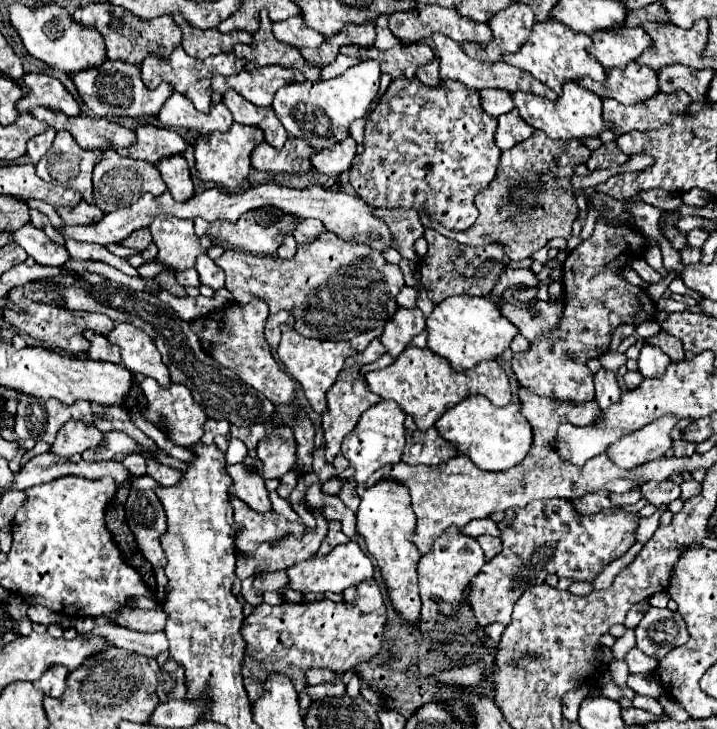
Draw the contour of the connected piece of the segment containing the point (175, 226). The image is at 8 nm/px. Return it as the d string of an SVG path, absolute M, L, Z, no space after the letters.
M158 215L148 229L158 247L156 259L176 271L194 267L196 257L206 253L212 244L210 237L200 238L194 233L194 223L190 219Z

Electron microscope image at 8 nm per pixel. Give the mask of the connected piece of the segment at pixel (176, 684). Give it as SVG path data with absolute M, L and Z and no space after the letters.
M168 659L160 671L158 671L158 685L156 693L160 701L170 701L170 699L184 699L186 695L186 683L184 683L184 667L180 667L176 661Z

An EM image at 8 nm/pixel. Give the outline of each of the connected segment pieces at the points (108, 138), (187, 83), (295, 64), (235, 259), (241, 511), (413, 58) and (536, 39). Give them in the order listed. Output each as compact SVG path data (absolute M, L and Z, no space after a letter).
M36 107L30 113L36 115L38 121L44 121L50 127L54 127L56 131L64 129L72 133L72 137L82 149L106 151L110 145L130 147L136 143L136 135L132 129L126 129L124 125L108 121L108 119L90 119L84 115L68 117L60 111L52 111L46 107Z
M178 45L172 55L168 59L164 57L154 57L154 55L148 55L142 65L140 65L140 71L142 71L142 81L148 89L154 89L158 87L162 81L170 83L174 91L178 91L180 95L184 95L186 99L192 101L192 105L206 113L210 109L210 103L212 103L212 87L210 87L210 81L214 75L232 75L232 73L238 73L244 69L244 59L236 57L234 53L220 53L220 55L214 55L214 57L208 57L208 59L196 59L196 57L190 57L186 55L186 51Z
M266 13L260 15L260 27L252 35L252 53L254 53L254 65L264 67L264 65L282 65L290 69L300 69L306 79L318 81L320 79L320 67L312 67L304 61L300 51L292 45L280 43L274 33L272 33L272 21L268 19Z
M320 233L312 243L298 245L298 251L290 259L274 257L274 255L252 255L244 251L228 249L220 259L216 259L216 265L226 273L224 287L234 295L238 303L250 303L250 297L264 299L268 303L270 313L288 311L294 315L296 325L294 329L304 337L314 339L326 339L326 341L350 341L352 337L384 327L384 323L394 315L396 311L396 295L404 287L404 279L398 265L386 263L380 251L370 249L362 243L348 243L338 239L334 233Z
M232 495L232 507L234 507L234 533L236 533L236 549L238 551L254 551L264 541L282 539L284 535L292 533L300 537L306 527L302 521L288 521L286 517L278 513L258 513L252 511L242 499L236 499Z
M402 43L402 47L394 47L388 51L382 51L378 61L382 73L392 75L394 79L406 77L412 79L416 75L416 69L420 65L426 65L434 59L434 51L428 43Z
M536 21L528 41L516 53L506 53L502 61L530 73L534 79L542 81L552 91L556 91L556 95L562 95L562 83L568 79L576 81L580 77L590 77L598 83L604 81L606 69L596 61L596 57L592 57L586 51L586 47L590 45L592 45L592 39L588 35L580 35L570 27L564 27L564 23L560 21L548 21L548 23Z

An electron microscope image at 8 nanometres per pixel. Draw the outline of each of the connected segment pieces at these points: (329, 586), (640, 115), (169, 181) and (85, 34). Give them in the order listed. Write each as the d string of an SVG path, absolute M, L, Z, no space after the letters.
M356 543L338 545L334 551L330 551L324 557L312 557L308 561L300 561L286 569L288 575L288 589L294 589L298 593L340 593L346 587L356 587L364 579L372 577L372 561L362 553L362 549Z
M684 91L662 93L646 99L644 103L636 105L622 105L616 99L602 99L604 107L604 121L612 125L612 131L618 135L630 131L646 131L646 129L660 129L666 127L672 119L686 117L692 99Z
M174 155L168 159L162 159L156 163L156 169L160 171L168 191L176 201L186 201L194 195L194 185L190 177L190 169L186 165L186 159L182 155Z
M12 3L8 5L8 23L18 33L26 51L32 57L44 61L50 67L58 67L66 73L76 73L84 67L98 67L106 59L102 35L94 27L84 27L76 23L72 15L56 3L48 3L36 9L26 7L22 3Z

